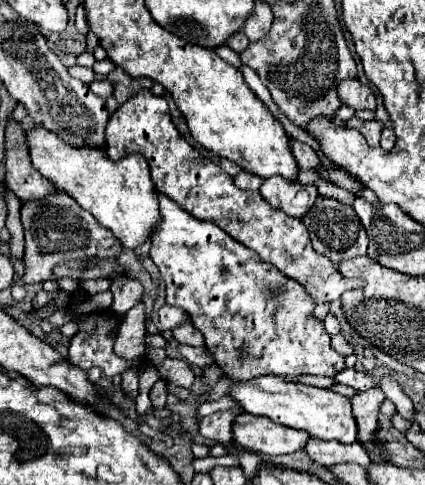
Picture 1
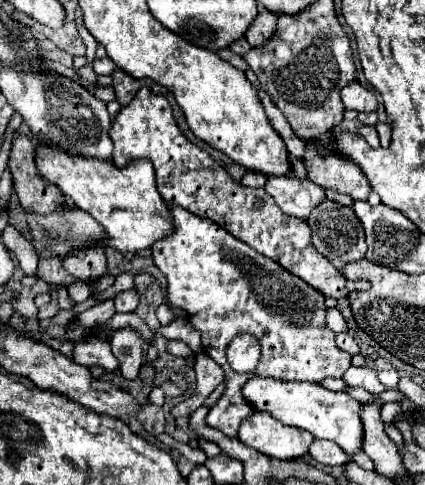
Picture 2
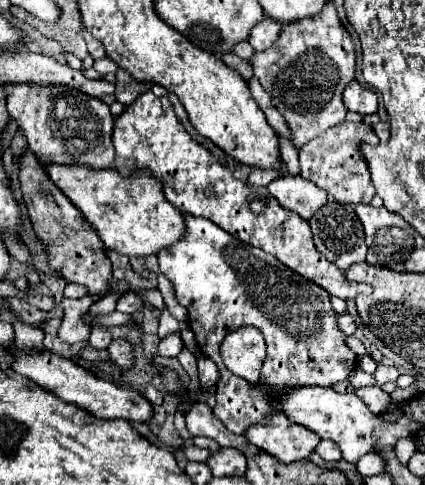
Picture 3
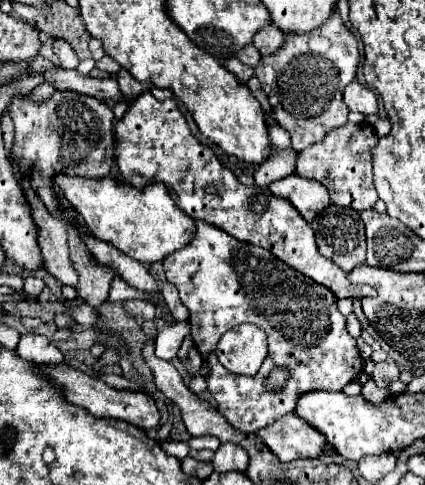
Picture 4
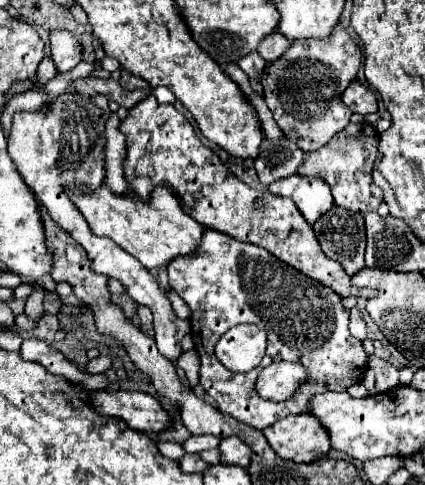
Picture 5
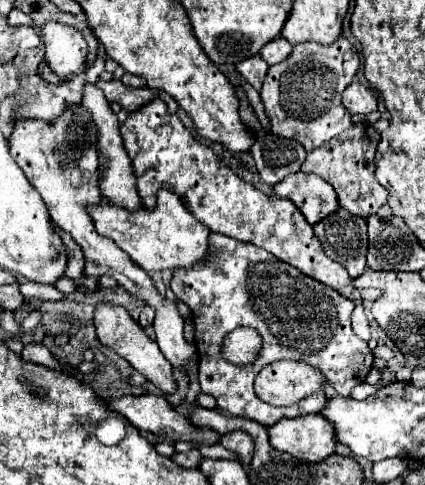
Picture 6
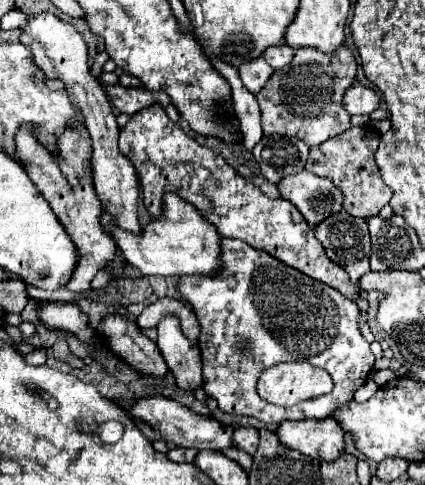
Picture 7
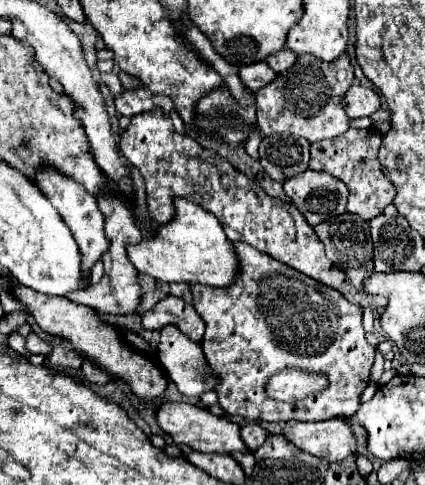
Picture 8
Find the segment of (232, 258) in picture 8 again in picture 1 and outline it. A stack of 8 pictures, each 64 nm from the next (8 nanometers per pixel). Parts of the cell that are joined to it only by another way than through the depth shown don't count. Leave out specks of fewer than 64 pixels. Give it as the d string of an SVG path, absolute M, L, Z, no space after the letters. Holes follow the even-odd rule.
M32 128L28 134L28 146L30 146L30 158L34 168L46 176L58 192L64 192L68 196L72 196L84 210L88 210L104 228L108 228L116 240L120 240L120 244L128 250L134 250L138 246L142 246L152 230L156 230L156 224L160 222L160 210L158 210L158 192L152 184L150 178L150 168L148 168L148 160L144 160L144 156L140 154L130 154L126 158L122 158L120 162L112 162L102 150L96 148L72 148L68 144L64 144L54 132L46 132L44 128Z

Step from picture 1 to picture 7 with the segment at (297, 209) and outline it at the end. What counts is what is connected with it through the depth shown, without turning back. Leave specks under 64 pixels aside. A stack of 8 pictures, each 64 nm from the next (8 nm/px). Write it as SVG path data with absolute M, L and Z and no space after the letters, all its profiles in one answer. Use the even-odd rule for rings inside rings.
M308 170L286 176L278 184L278 190L284 200L292 202L302 212L312 228L330 214L340 212L344 202L342 192L328 178L320 178Z

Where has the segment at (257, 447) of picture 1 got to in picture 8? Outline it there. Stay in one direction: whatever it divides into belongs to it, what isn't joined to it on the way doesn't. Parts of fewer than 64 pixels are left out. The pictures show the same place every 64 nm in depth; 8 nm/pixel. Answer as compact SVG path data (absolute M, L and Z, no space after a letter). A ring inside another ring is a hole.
M322 420L322 422L288 422L284 436L304 448L306 452L326 460L340 462L356 452L356 436L348 420Z

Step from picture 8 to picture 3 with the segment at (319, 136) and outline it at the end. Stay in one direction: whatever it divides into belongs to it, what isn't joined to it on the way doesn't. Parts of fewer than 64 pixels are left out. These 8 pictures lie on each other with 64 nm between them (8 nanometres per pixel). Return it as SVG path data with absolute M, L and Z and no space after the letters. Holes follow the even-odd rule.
M328 2L316 18L282 26L278 42L268 52L256 52L250 64L254 76L270 94L272 104L284 116L296 148L302 148L328 128L344 122L348 110L342 102L342 92L346 84L354 80L356 46L332 2Z

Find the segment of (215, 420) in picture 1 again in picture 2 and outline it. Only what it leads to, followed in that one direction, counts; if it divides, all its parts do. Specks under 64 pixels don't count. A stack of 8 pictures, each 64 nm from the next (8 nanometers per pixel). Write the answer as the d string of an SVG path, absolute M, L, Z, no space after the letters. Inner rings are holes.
M178 206L170 208L176 232L152 246L154 264L168 280L170 302L186 310L188 322L202 334L204 352L220 364L226 374L224 394L210 410L208 426L232 438L240 428L240 420L256 412L252 404L240 396L240 388L244 388L248 376L236 374L224 354L228 342L240 332L250 332L260 340L262 358L256 368L258 376L288 382L322 382L326 378L344 376L352 366L352 356L338 348L336 332L324 322L328 308L322 292L240 242L212 220L198 218Z

